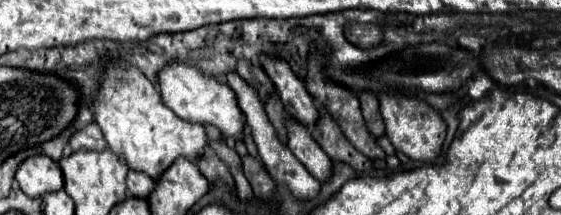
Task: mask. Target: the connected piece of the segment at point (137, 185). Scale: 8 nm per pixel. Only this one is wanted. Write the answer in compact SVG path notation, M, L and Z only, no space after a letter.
M127 172L127 192L137 198L149 198L153 190L153 180L143 176L143 172Z

